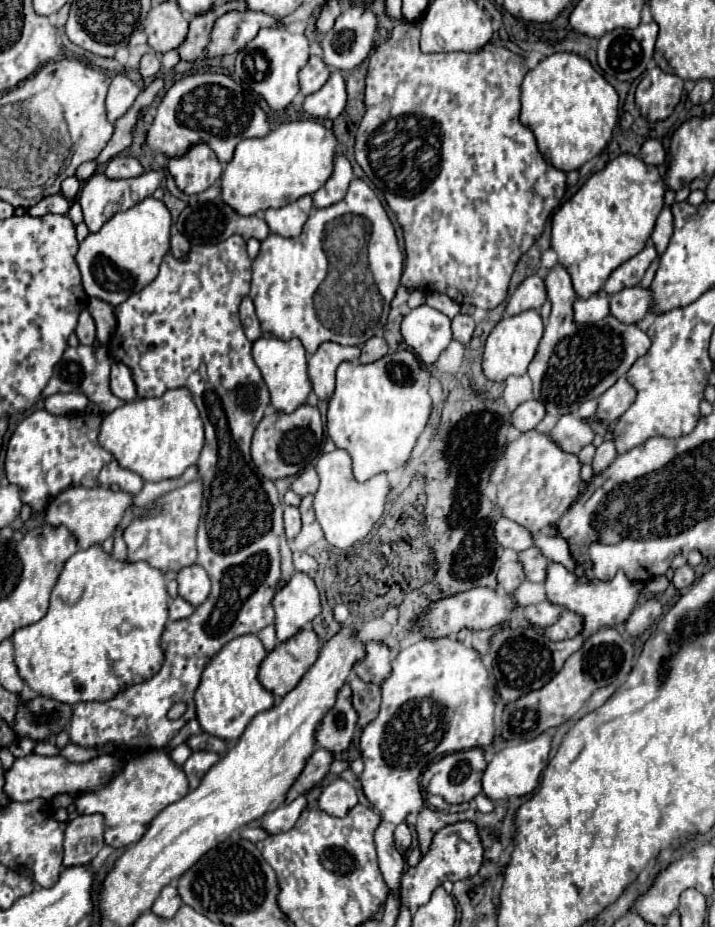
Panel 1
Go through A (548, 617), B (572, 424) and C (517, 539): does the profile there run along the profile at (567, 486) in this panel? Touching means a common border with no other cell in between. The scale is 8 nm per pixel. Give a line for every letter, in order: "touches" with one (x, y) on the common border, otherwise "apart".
A: apart
B: touches (560, 447)
C: touches (518, 523)

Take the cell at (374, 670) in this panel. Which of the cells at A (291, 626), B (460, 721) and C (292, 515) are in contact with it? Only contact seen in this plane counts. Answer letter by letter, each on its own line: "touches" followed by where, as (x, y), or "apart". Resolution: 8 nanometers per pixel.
A: apart
B: touches (390, 671)
C: apart

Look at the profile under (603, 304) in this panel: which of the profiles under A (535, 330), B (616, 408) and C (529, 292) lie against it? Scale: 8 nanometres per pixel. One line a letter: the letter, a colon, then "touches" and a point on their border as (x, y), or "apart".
A: apart
B: apart
C: apart

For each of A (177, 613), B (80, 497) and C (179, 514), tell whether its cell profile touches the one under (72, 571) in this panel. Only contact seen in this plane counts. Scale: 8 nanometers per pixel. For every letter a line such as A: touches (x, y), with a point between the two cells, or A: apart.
A: touches (168, 609)
B: touches (89, 546)
C: touches (149, 565)

